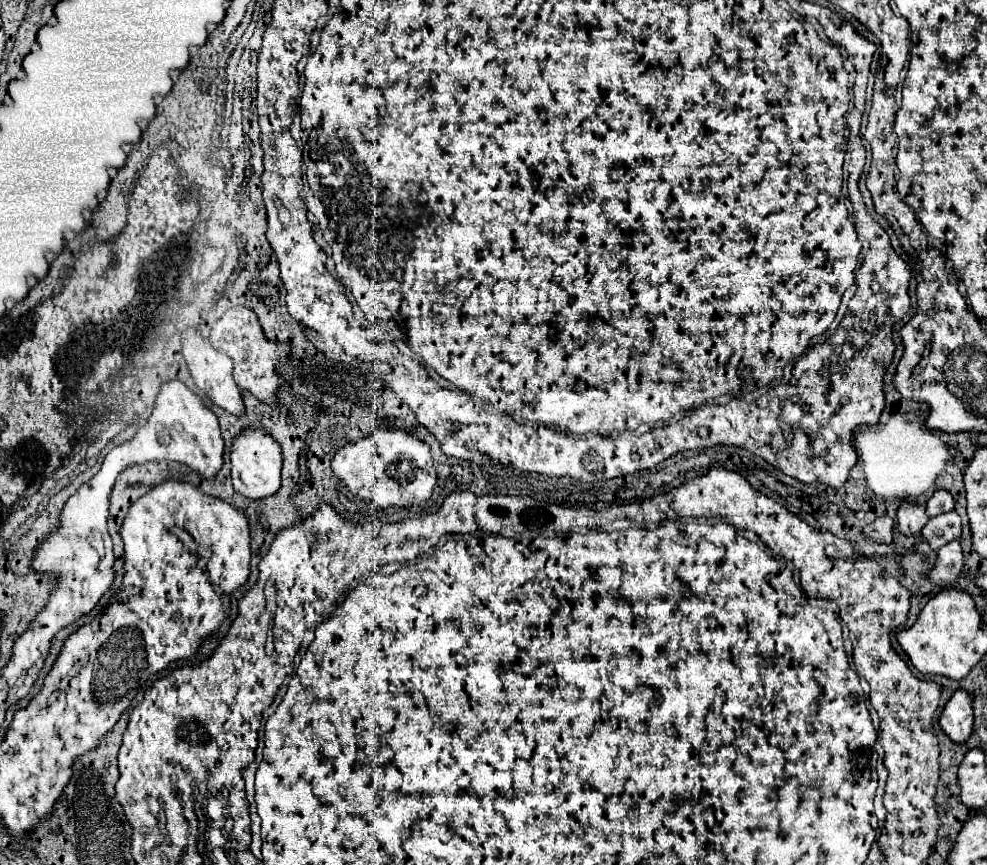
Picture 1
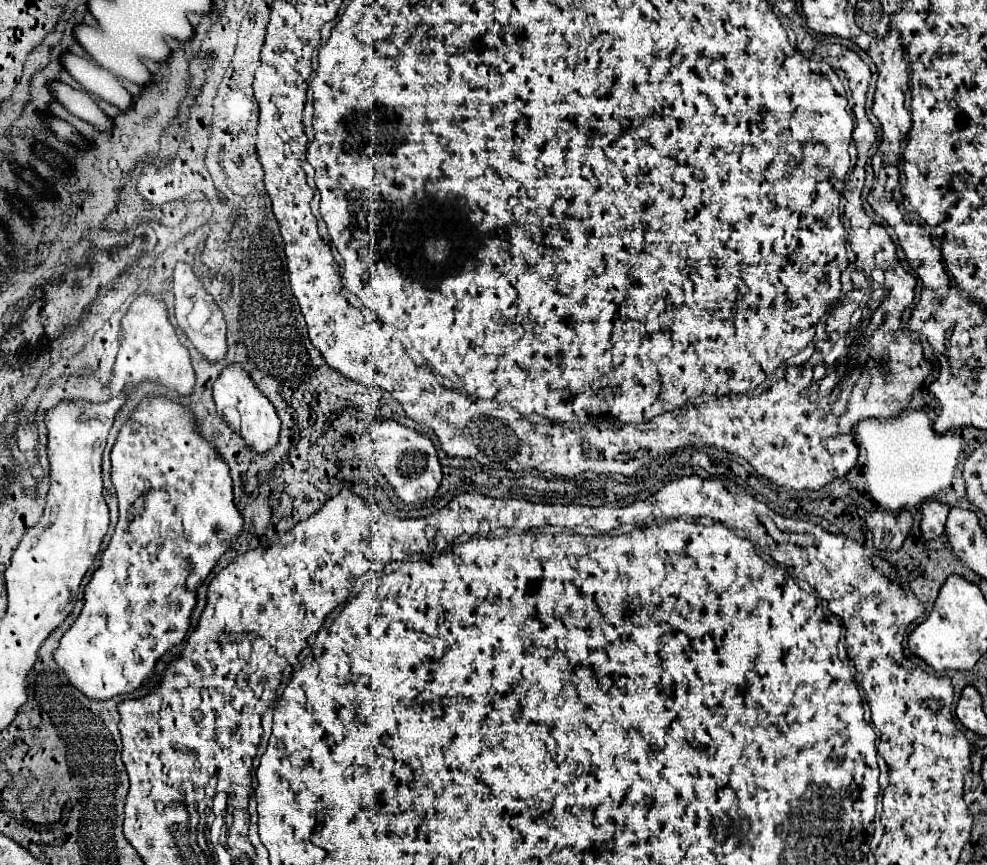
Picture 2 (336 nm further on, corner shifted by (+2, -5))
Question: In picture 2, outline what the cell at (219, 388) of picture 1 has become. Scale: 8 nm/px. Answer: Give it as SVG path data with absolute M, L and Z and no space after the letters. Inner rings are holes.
M176 264L174 268L174 308L178 328L190 338L194 348L206 358L206 362L222 362L226 358L226 322L220 308L214 304L212 296L204 290L202 282L196 278L188 264Z

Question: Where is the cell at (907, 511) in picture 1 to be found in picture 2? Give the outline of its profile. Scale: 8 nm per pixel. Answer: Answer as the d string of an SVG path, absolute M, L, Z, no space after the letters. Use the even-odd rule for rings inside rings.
M928 500L922 504L922 522L920 522L920 530L922 536L926 540L938 538L944 532L944 524L946 524L946 516L948 516L948 508L936 500Z

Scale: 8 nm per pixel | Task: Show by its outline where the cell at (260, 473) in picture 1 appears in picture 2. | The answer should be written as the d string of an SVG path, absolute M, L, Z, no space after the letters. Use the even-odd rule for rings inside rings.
M226 366L214 382L214 402L222 420L258 454L274 450L280 442L280 418L270 400L254 386L250 376L240 366Z

